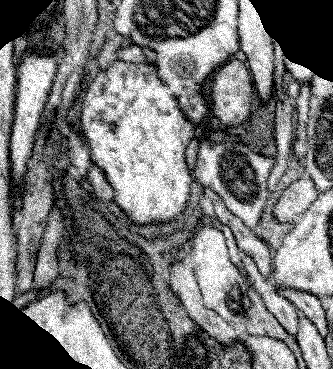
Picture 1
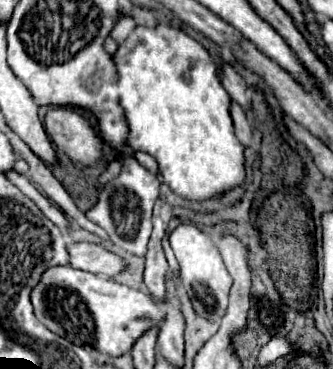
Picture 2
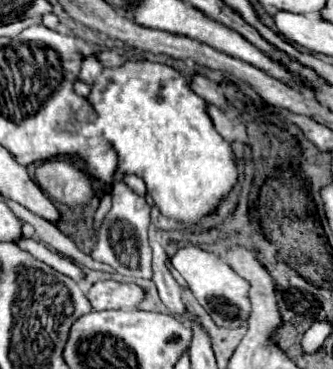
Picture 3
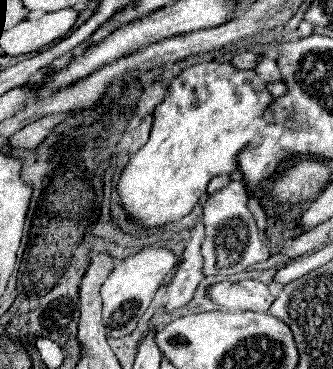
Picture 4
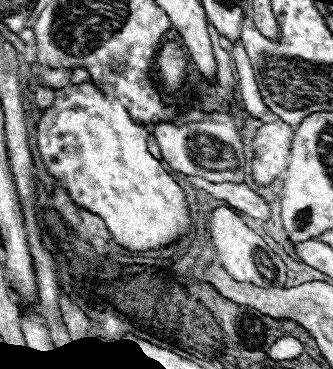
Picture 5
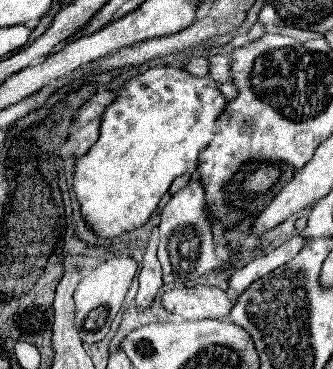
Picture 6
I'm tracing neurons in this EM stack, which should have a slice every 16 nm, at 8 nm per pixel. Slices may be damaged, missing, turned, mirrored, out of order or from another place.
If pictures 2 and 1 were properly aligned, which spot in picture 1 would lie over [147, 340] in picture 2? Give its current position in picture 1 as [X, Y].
[301, 300]

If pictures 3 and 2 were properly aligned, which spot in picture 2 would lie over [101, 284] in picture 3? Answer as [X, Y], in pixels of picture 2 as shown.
[87, 245]

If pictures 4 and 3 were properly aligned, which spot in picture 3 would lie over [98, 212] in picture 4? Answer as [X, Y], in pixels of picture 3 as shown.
[251, 210]

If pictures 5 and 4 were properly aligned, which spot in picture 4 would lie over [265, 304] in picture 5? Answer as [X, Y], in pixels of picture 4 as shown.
[86, 325]

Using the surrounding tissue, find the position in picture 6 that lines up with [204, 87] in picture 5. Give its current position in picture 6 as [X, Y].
[248, 222]

